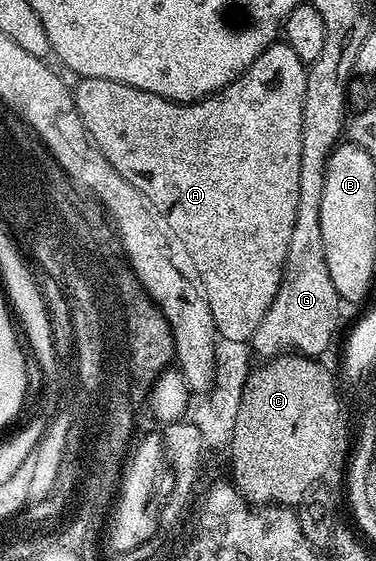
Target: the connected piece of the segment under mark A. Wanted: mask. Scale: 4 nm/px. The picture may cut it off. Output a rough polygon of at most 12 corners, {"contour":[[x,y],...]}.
{"contour":[[307,65],[196,103],[72,88],[249,343],[299,209]]}

